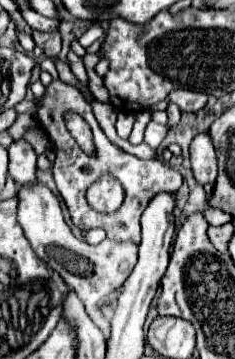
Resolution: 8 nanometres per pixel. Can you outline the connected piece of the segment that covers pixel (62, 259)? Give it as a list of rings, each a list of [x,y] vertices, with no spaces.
[[[41,183],[29,185],[19,191],[17,219],[37,257],[43,259],[53,271],[57,271],[61,279],[79,295],[89,317],[101,329],[107,341],[110,335],[110,319],[102,312],[101,299],[121,289],[121,285],[125,283],[125,279],[129,277],[137,263],[139,245],[131,241],[111,241],[111,239],[101,241],[99,245],[89,245],[87,241],[73,237],[71,229],[63,219],[59,199]]]

